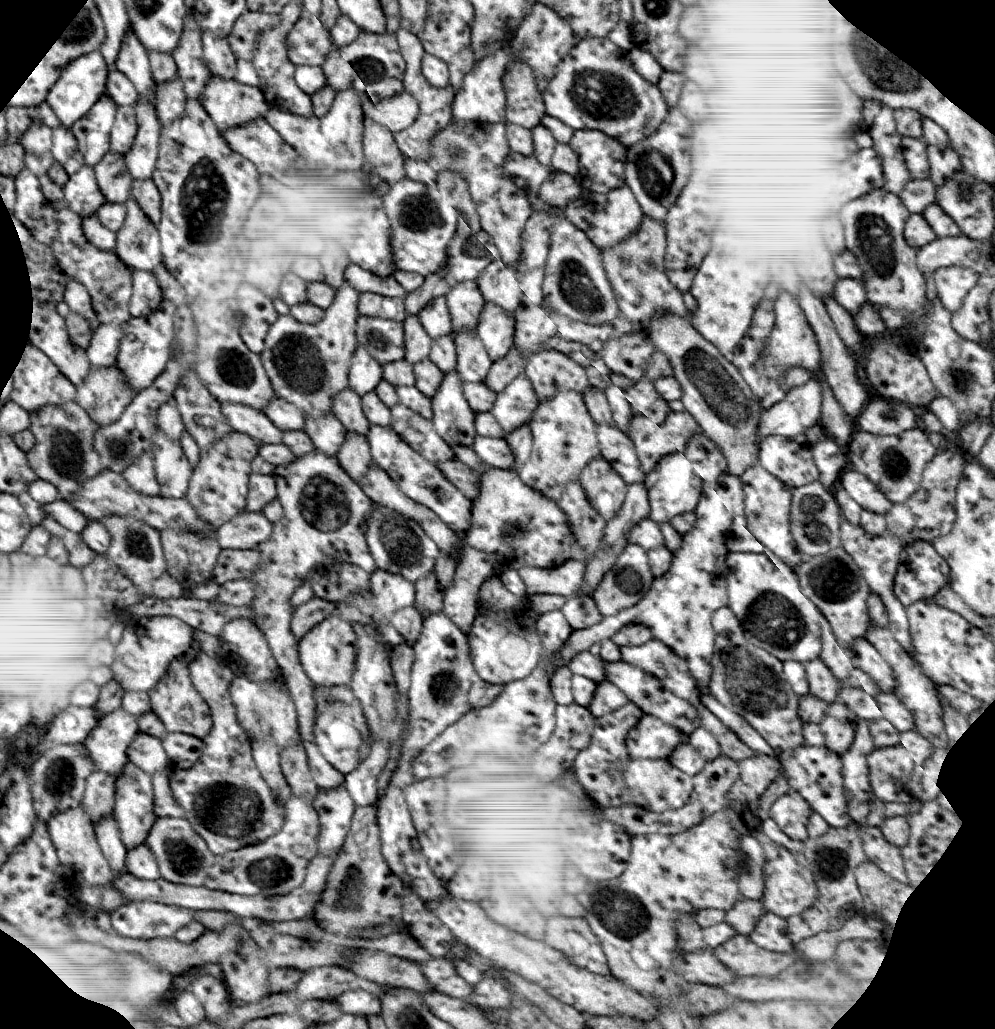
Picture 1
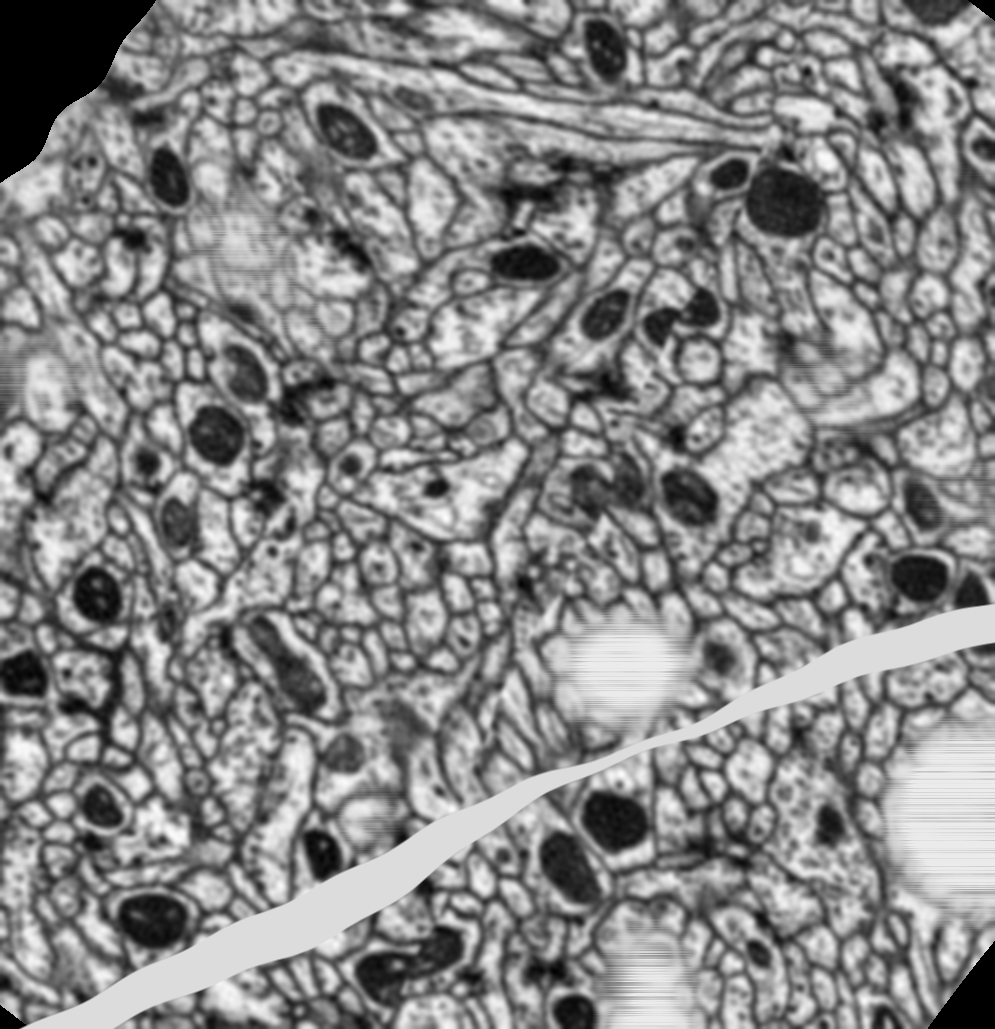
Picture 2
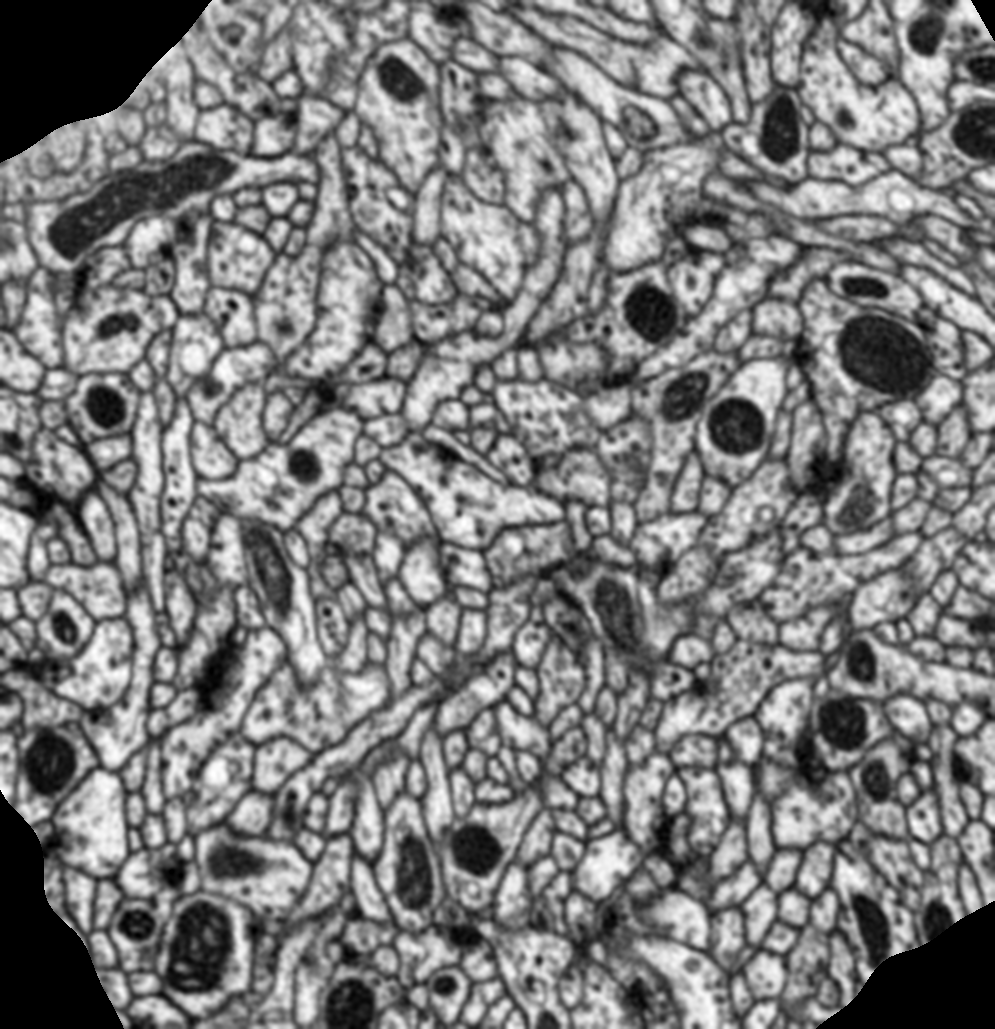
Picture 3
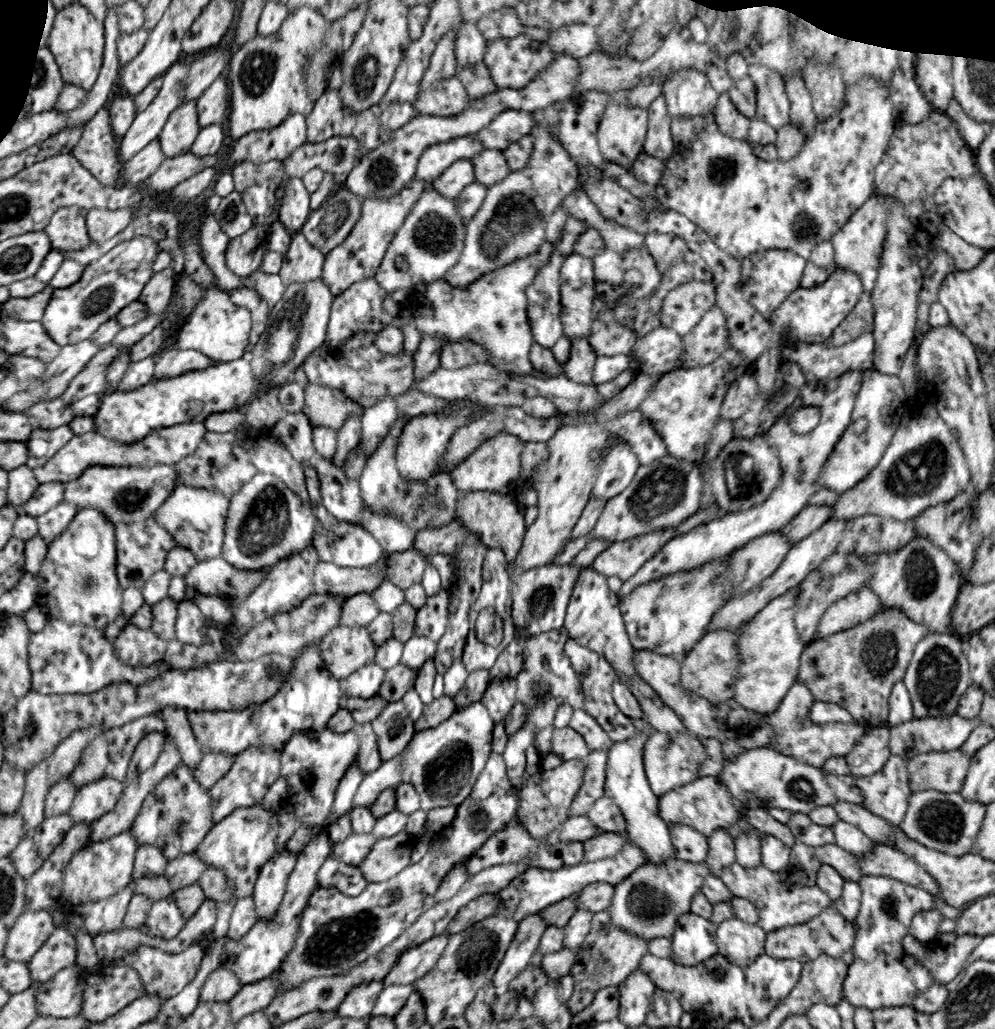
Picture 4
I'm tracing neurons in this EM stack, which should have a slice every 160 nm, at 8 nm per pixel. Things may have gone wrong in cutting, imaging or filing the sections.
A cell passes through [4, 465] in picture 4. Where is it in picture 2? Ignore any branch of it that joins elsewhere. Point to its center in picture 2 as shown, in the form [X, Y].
[211, 887]

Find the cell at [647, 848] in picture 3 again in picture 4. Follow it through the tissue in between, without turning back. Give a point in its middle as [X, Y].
[445, 762]

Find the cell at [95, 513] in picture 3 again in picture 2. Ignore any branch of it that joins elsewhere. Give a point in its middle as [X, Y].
[123, 728]

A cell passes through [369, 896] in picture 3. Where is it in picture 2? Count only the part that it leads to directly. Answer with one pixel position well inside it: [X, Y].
[518, 898]

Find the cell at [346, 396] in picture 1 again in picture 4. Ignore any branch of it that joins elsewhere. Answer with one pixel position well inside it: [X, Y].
[476, 684]

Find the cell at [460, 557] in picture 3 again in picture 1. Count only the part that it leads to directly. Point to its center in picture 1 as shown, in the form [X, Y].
[496, 454]

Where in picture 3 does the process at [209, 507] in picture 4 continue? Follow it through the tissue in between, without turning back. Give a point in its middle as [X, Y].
[275, 761]

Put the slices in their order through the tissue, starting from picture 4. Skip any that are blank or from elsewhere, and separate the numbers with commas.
4, 1, 2, 3

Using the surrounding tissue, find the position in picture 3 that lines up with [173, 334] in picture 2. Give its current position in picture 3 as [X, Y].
[280, 218]

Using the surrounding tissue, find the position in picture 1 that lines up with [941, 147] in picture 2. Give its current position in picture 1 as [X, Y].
[32, 842]

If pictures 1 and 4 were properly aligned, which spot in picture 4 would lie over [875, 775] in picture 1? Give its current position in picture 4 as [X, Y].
[535, 85]

